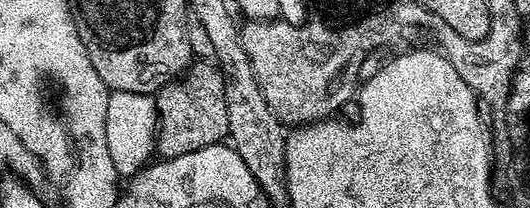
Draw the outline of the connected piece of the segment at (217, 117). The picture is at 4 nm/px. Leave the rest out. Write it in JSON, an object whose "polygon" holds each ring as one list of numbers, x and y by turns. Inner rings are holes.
{"polygon":[[216,62,189,64,188,71,176,81,164,88,163,94,156,100,157,129,155,132,155,151,161,159,183,157,183,153,191,153,195,149,203,149,207,145,222,142,228,136,229,122,227,121,227,105,225,100,225,72]]}

